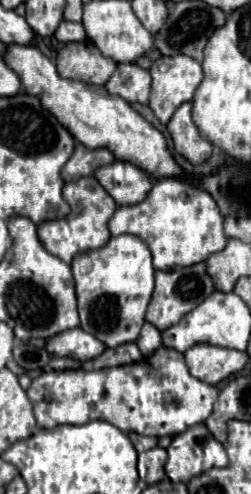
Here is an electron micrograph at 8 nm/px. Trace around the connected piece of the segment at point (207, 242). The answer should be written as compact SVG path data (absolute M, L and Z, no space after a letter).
M158 179L148 197L138 205L118 207L110 219L110 233L132 233L146 241L152 251L154 269L172 271L206 261L212 253L226 247L226 235L222 231L222 215L216 201L198 185L190 185L182 179Z

